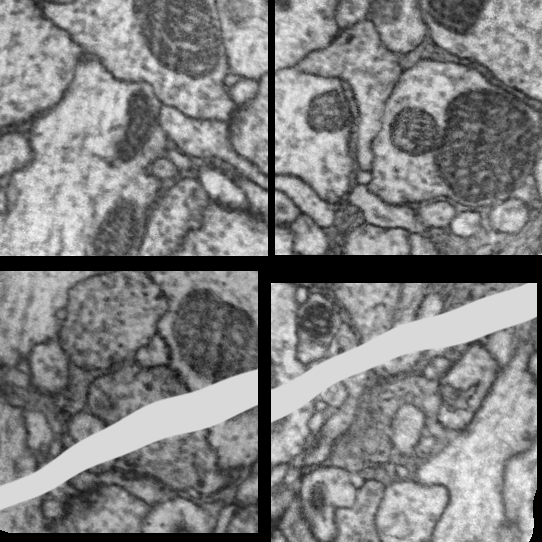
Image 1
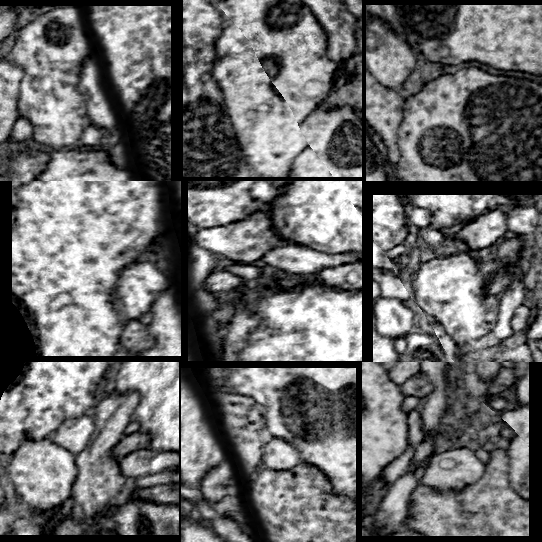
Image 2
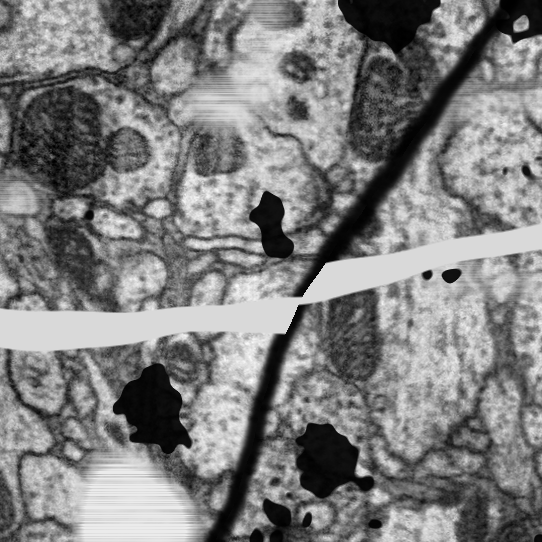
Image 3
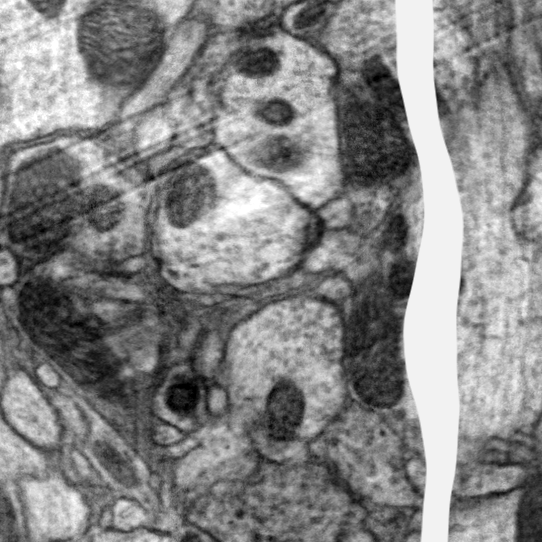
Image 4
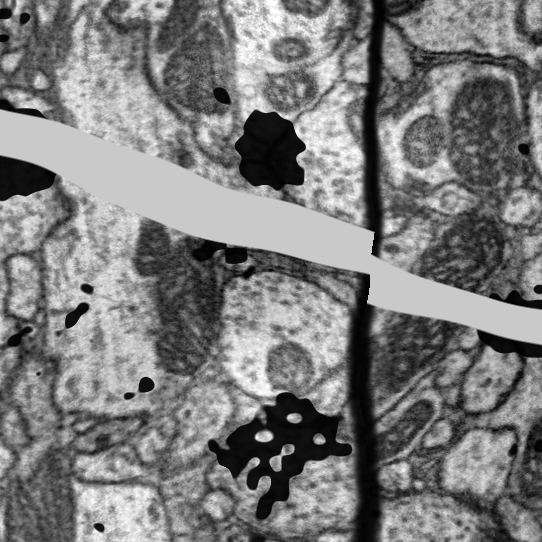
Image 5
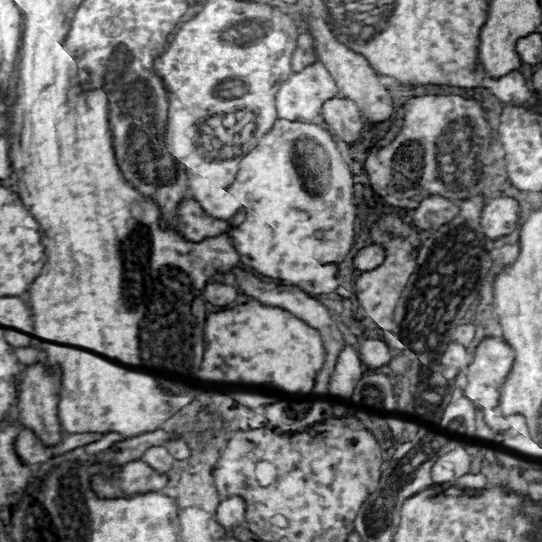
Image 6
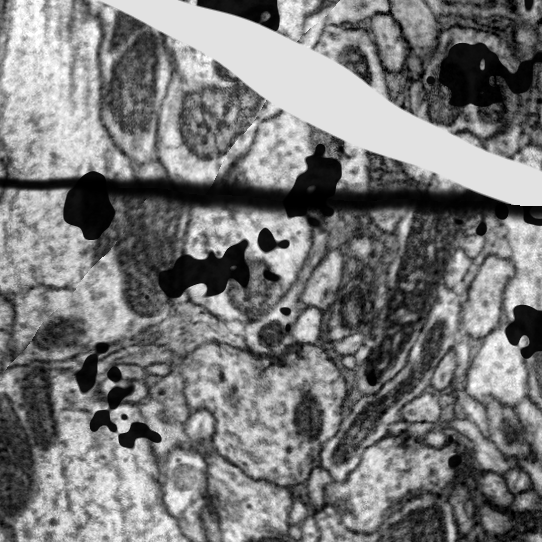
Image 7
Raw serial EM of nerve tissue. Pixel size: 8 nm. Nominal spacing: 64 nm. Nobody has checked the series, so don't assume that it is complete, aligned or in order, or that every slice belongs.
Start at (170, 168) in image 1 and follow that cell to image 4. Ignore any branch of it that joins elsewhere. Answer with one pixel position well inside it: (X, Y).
(331, 289)

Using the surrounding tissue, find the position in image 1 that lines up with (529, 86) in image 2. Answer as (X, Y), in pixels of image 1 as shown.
(521, 106)

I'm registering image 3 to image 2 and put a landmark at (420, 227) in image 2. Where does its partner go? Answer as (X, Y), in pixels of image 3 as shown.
(165, 218)

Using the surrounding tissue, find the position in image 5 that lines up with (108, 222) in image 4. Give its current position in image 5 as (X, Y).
(412, 156)

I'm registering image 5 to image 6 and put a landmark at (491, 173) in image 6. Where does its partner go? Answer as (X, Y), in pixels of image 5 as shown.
(514, 159)

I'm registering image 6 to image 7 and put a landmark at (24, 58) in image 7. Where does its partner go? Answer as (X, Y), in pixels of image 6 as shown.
(38, 122)

